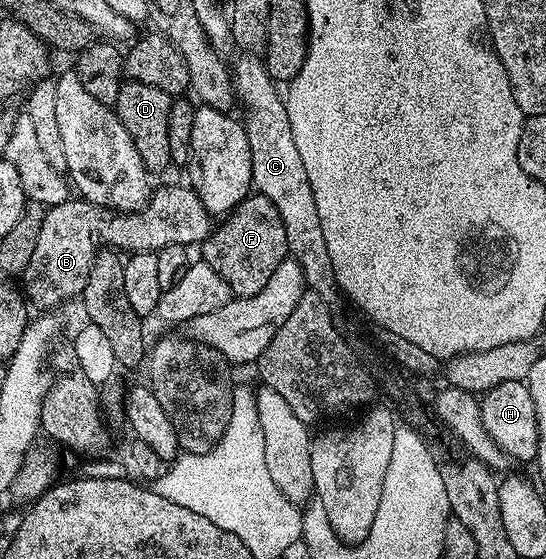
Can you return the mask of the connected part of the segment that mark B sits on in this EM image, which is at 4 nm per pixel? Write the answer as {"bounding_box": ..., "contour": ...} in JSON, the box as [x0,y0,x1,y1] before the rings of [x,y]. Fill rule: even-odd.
{"bounding_box":[21,185,213,311],"contour":[[[163,185],[160,189],[158,186],[145,208],[136,213],[117,213],[114,209],[105,209],[102,205],[82,199],[68,199],[50,206],[43,214],[41,232],[29,259],[29,267],[25,267],[21,275],[21,289],[26,300],[32,306],[35,304],[39,311],[55,311],[62,301],[71,301],[74,297],[76,300],[82,294],[85,283],[89,283],[89,271],[101,247],[110,247],[116,251],[127,249],[128,254],[153,253],[170,244],[193,247],[206,241],[213,228],[213,214],[205,207],[205,203],[201,203],[194,189],[183,185]]]}

